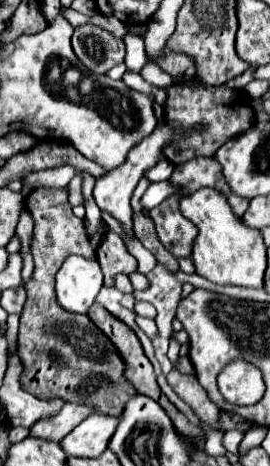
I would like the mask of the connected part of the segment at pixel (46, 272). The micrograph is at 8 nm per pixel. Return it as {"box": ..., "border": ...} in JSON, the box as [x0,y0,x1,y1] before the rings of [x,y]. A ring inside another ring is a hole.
{"box":[19,187,137,419],"border":[[[45,187],[33,189],[25,197],[25,207],[35,223],[33,245],[31,245],[31,253],[35,257],[35,271],[31,279],[23,285],[27,291],[27,303],[21,313],[21,327],[19,327],[19,345],[23,339],[23,349],[19,349],[23,351],[19,353],[23,365],[21,387],[27,393],[37,395],[37,399],[65,399],[67,403],[93,403],[93,407],[97,407],[95,413],[113,415],[119,419],[121,411],[125,411],[125,403],[137,393],[133,383],[125,379],[125,361],[121,359],[121,355],[117,355],[117,347],[109,343],[109,337],[105,337],[101,329],[87,315],[65,311],[57,303],[57,295],[55,295],[55,273],[59,271],[67,255],[75,253],[83,257],[95,257],[89,237],[85,235],[83,221],[73,215],[71,205],[67,201],[67,189],[45,189]]]}

